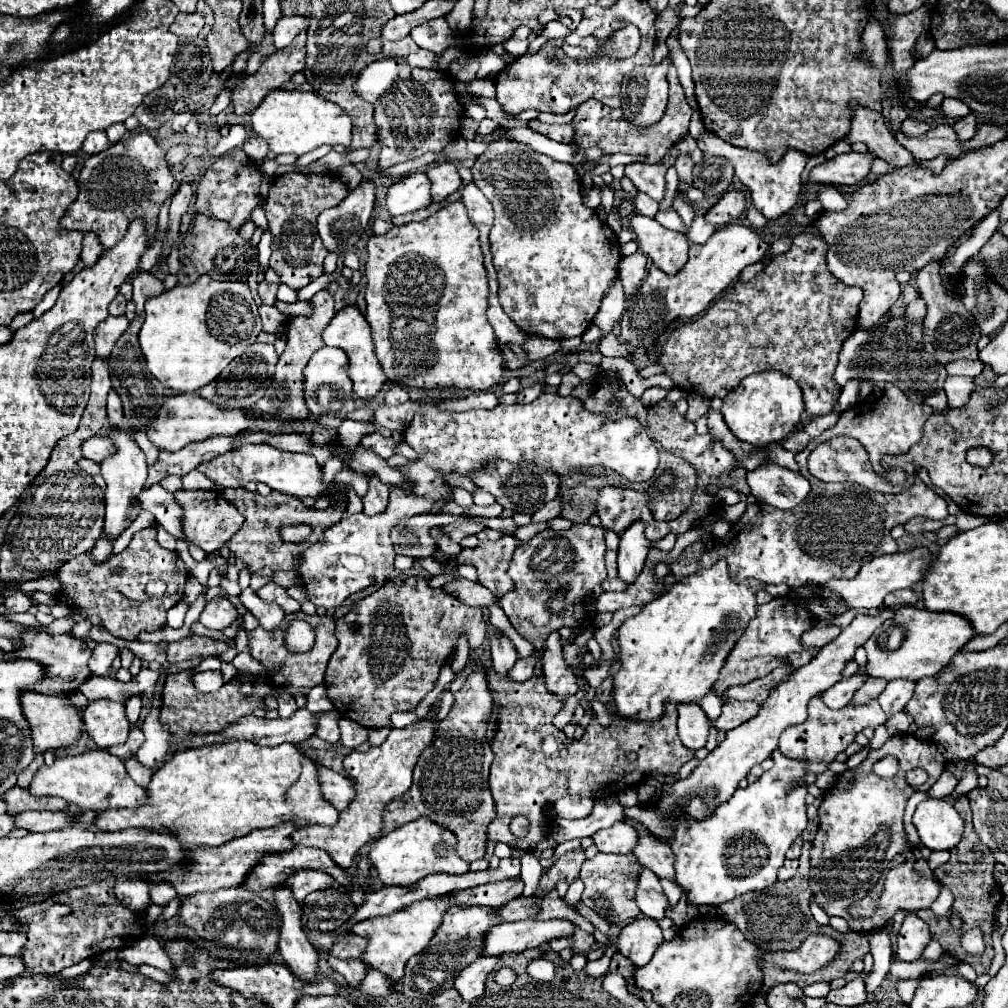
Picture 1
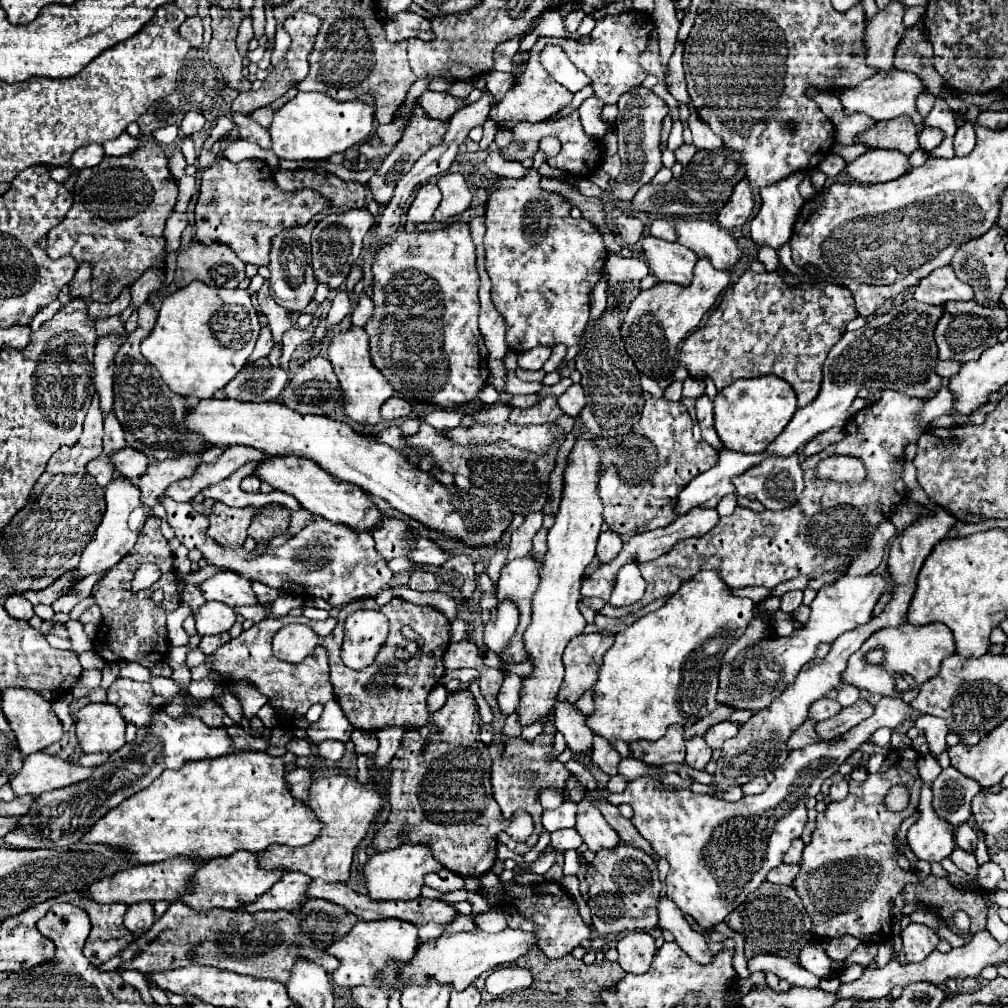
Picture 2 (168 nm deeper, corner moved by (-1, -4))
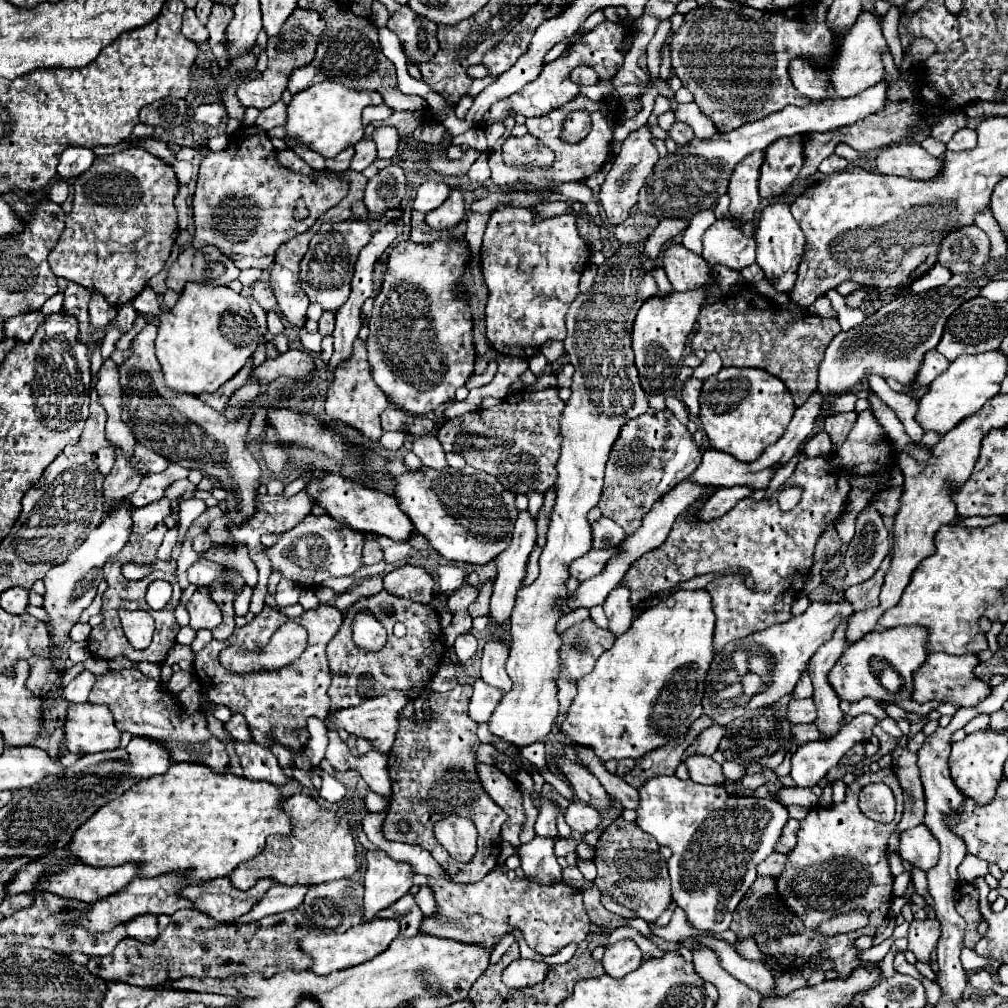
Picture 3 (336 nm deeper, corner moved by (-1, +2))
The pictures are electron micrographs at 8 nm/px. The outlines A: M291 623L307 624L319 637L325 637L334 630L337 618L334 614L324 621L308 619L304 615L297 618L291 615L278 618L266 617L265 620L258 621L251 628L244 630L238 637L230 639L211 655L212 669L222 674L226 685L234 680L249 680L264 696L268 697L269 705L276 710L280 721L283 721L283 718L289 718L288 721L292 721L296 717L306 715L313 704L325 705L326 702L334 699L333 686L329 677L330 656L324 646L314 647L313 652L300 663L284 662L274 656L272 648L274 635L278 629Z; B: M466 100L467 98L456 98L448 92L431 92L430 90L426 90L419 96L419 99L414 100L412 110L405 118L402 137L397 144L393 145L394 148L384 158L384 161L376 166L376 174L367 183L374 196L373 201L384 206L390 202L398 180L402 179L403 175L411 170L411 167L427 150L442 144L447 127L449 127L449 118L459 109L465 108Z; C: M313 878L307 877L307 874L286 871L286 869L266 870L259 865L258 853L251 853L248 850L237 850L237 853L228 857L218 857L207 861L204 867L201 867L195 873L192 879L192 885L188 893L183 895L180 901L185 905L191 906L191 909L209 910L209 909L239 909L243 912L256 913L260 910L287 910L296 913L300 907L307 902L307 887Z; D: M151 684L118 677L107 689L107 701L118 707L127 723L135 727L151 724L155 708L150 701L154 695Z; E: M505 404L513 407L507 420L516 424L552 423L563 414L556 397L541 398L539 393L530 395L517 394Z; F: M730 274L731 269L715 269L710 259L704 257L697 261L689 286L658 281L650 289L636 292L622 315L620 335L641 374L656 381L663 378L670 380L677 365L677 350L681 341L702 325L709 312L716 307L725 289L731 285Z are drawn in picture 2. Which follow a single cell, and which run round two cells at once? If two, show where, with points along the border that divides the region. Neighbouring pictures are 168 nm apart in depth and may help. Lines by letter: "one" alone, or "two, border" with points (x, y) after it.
A: one
B: two, border (419, 99), (418, 103), (431, 117), (448, 120)
C: two, border (286, 872), (258, 897), (244, 903), (240, 907)
D: one
E: two, border (539, 397), (531, 406), (515, 406), (513, 408)
F: one

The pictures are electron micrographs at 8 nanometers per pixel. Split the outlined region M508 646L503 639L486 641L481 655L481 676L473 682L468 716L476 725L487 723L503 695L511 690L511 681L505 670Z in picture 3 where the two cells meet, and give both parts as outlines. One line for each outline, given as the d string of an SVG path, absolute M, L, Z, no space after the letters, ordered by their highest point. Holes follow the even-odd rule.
M490 639L486 641L481 655L481 676L485 684L498 688L507 694L511 690L511 681L505 670L507 655L509 653L508 646L503 639Z
M481 679L473 683L474 692L470 698L468 716L474 720L476 725L479 725L488 722L496 706L503 698L503 692L498 688L485 684Z

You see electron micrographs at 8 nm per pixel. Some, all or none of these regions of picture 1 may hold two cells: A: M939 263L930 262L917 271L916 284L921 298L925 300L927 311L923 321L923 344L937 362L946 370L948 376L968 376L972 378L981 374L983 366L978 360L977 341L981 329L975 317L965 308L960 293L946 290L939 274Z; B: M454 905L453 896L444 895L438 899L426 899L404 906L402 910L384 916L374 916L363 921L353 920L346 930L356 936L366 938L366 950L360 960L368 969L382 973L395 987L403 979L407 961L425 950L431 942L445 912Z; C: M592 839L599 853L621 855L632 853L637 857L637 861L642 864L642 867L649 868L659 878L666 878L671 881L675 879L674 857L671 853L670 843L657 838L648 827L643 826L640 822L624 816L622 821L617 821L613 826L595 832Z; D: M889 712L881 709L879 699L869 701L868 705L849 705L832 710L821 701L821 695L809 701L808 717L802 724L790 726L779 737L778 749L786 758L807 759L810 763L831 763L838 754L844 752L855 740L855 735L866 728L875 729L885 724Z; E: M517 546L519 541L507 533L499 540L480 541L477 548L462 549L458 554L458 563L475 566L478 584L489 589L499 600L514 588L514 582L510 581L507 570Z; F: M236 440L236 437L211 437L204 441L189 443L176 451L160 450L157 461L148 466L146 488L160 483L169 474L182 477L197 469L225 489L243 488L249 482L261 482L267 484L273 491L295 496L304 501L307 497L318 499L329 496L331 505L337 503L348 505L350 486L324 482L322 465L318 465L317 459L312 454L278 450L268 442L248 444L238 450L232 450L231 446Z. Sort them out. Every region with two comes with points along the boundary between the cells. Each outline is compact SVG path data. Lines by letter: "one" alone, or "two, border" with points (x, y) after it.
A: two, border (977, 359), (954, 359), (944, 367)
B: one
C: two, border (622, 821), (628, 823), (636, 832), (636, 841), (632, 847), (632, 852)
D: one
E: one
F: two, border (230, 450), (208, 461), (203, 461), (197, 468)

